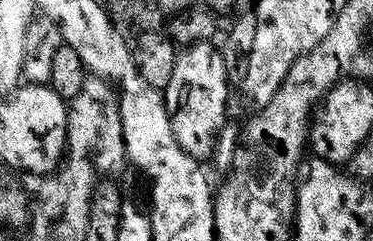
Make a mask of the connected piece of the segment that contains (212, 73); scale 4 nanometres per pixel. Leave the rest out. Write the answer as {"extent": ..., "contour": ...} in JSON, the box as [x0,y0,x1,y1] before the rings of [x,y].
{"extent":[163,42,229,160],"contour":[[[201,42],[178,51],[163,99],[171,116],[173,136],[177,136],[177,142],[189,152],[189,156],[200,160],[212,157],[215,137],[229,114],[227,84],[228,72],[218,45]]]}

